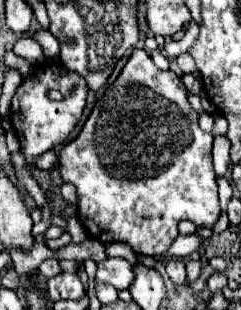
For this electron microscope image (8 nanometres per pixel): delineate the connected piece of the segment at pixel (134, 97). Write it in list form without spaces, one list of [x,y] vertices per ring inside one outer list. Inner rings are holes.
[[[133,50],[117,80],[95,102],[81,134],[59,152],[59,170],[65,182],[77,186],[77,214],[89,234],[105,244],[127,242],[135,252],[163,254],[177,238],[177,224],[191,220],[197,228],[211,228],[221,216],[217,178],[213,172],[213,136],[199,128],[199,114],[187,100],[181,78],[155,68],[145,50]]]

